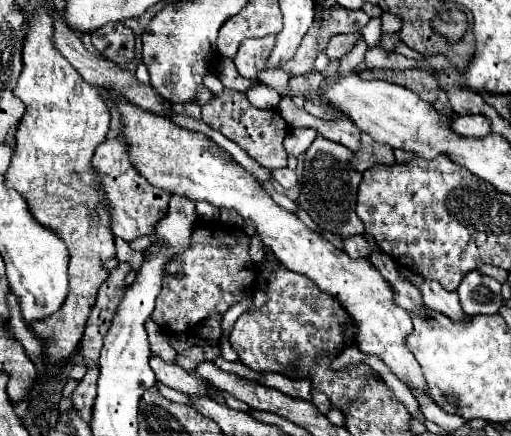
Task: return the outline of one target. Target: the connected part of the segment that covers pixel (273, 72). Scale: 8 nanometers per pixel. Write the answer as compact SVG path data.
M267 69L260 71L258 78L265 85L271 85L283 97L289 96L288 74L283 69Z

